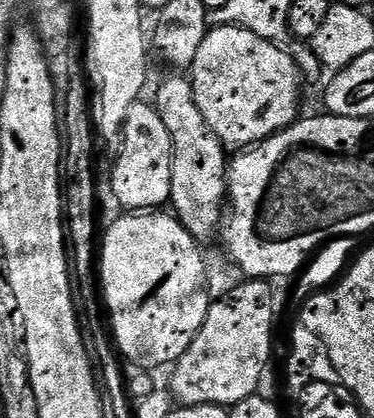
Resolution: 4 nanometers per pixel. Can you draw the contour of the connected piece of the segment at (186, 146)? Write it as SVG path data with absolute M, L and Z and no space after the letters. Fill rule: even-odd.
M169 73L158 85L155 106L173 142L169 194L171 207L174 207L172 210L194 239L204 241L215 238L220 227L222 230L221 214L227 211L227 148L219 141L219 137L215 137L203 113L199 113L192 82L181 75L184 74Z

